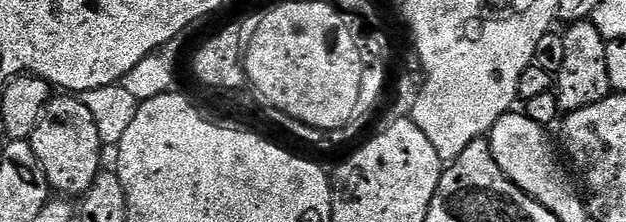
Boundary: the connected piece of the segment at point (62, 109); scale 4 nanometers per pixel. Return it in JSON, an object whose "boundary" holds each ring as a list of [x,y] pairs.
{"boundary":[[[74,95],[58,96],[52,101],[54,108],[52,116],[43,121],[32,138],[32,144],[36,153],[40,155],[40,163],[44,163],[44,171],[48,175],[51,186],[57,192],[59,189],[62,192],[59,194],[62,195],[74,195],[70,193],[82,195],[92,187],[98,174],[103,172],[104,144],[97,120],[85,103]]]}

